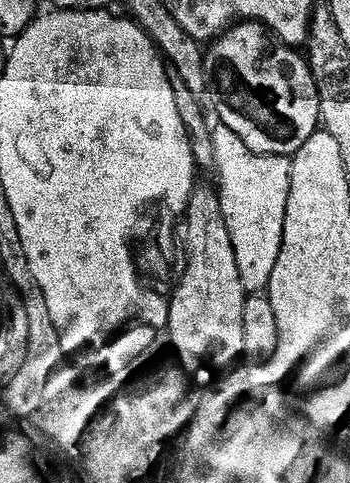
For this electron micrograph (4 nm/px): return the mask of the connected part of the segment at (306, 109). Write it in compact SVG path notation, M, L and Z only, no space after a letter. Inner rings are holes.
M249 19L231 24L205 46L203 69L206 72L206 89L218 112L217 120L236 131L236 135L240 135L240 139L244 139L252 151L281 157L293 155L319 128L317 85L307 58L298 52L295 46L285 45L262 22Z

